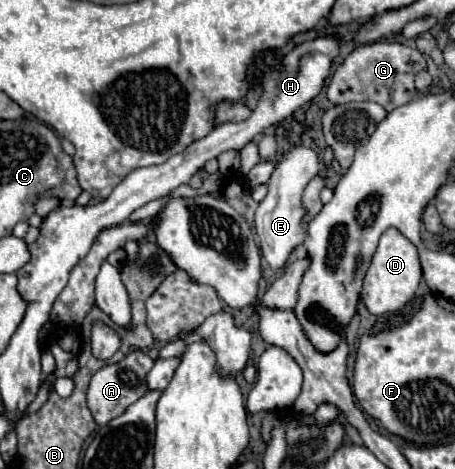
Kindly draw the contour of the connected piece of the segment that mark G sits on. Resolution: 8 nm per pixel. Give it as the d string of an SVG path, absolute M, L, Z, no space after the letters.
M387 41L359 45L333 73L333 79L327 87L327 97L335 105L351 101L373 101L379 103L385 111L393 111L409 103L409 93L415 93L413 79L423 69L427 69L425 57L407 45Z

